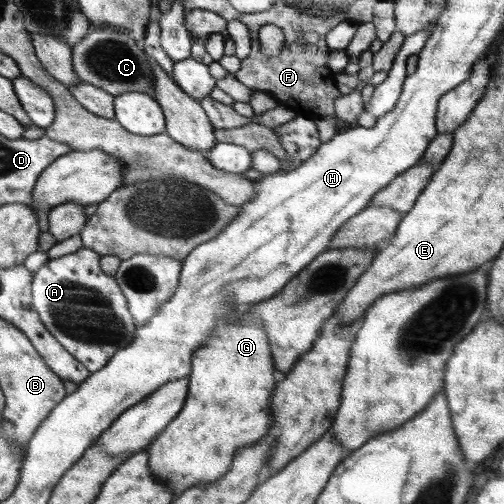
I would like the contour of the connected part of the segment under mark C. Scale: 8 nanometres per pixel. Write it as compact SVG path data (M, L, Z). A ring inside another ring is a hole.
M111 27L92 30L73 46L72 53L74 70L83 84L101 87L114 96L129 92L153 94L152 60L127 32Z

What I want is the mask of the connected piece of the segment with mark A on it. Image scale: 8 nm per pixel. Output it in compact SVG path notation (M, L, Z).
M83 248L78 250L77 253L68 254L66 257L49 259L48 263L44 263L36 272L33 272L33 306L37 309L38 314L41 317L41 321L44 323L46 330L50 331L50 334L54 335L54 338L61 342L61 345L65 347L70 354L74 355L81 363L83 363L91 372L100 370L103 366L106 366L113 358L113 354L120 349L125 349L136 336L136 323L133 321L133 315L129 311L128 299L125 297L124 292L121 290L120 284L116 281L113 275L107 275L105 271L101 269L101 256L94 250Z

